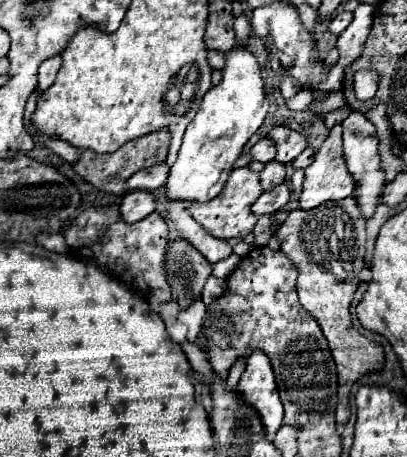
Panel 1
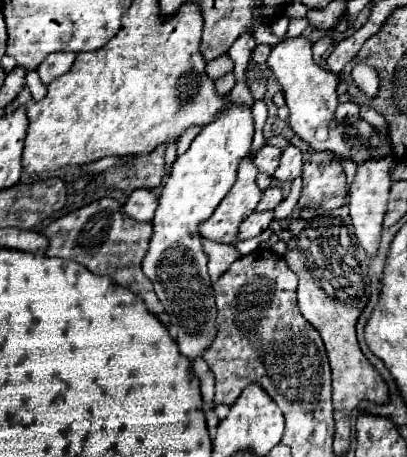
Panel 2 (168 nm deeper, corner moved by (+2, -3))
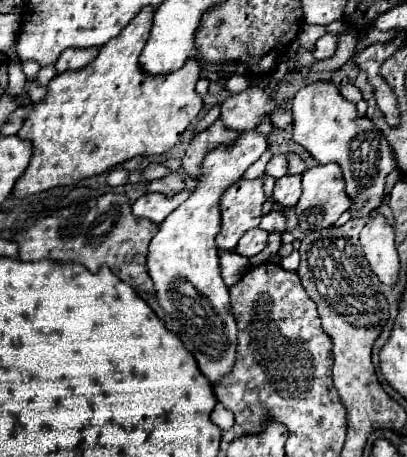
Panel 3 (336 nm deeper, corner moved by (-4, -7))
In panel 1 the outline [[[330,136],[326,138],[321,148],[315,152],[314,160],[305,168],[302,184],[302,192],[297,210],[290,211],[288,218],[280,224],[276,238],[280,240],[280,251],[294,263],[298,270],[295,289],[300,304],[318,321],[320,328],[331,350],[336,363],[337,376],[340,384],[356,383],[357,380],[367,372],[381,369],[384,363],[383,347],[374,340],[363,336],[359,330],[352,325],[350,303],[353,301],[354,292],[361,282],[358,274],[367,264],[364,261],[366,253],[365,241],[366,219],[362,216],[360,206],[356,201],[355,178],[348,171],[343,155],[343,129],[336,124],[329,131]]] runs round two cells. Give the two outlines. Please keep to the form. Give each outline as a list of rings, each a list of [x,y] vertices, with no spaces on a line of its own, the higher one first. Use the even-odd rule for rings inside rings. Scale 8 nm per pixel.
[[[340,123],[333,126],[329,133],[330,136],[326,138],[321,148],[315,152],[313,162],[305,168],[302,192],[299,199],[299,207],[302,210],[310,211],[311,208],[316,208],[323,202],[342,200],[355,192],[355,178],[348,171],[343,155],[343,129]]]
[[[356,195],[323,202],[310,211],[298,208],[287,217],[275,236],[280,240],[279,250],[298,270],[295,289],[300,304],[318,321],[328,341],[339,383],[356,383],[367,372],[381,369],[384,363],[383,347],[356,330],[350,317],[350,303],[361,282],[358,274],[367,265],[364,261],[366,219]]]

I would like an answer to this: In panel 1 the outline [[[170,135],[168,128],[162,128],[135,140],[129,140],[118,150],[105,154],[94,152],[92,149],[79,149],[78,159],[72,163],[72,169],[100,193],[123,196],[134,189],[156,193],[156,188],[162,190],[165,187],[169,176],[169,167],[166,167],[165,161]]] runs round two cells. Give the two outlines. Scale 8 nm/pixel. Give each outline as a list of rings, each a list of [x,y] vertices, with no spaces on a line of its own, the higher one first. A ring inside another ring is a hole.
[[[162,128],[135,140],[129,140],[118,150],[105,154],[94,152],[92,149],[79,149],[78,159],[72,163],[72,169],[100,193],[123,196],[129,192],[125,186],[127,178],[140,170],[165,163],[171,139],[170,135],[168,128]]]
[[[165,163],[154,165],[151,168],[135,172],[125,181],[125,186],[130,190],[140,189],[158,192],[156,188],[162,190],[165,187],[169,176],[169,167]]]

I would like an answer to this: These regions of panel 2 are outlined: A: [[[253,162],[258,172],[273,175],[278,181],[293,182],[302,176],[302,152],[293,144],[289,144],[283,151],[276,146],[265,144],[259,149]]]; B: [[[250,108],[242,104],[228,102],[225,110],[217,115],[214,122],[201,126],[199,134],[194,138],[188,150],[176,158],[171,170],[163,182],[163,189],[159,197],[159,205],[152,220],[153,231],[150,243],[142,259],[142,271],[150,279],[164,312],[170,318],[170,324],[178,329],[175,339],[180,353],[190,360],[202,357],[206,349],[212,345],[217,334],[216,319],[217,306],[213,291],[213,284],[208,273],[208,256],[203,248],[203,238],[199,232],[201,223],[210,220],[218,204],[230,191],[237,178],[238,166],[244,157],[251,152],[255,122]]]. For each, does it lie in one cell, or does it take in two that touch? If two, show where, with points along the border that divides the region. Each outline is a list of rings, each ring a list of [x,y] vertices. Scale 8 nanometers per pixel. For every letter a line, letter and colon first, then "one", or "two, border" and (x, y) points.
A: two, border (282, 151), (278, 163), (273, 174)
B: one

